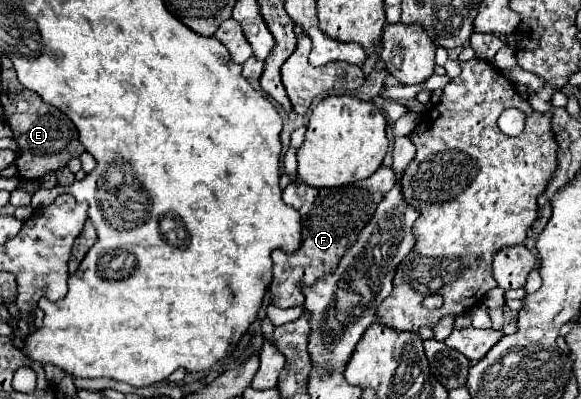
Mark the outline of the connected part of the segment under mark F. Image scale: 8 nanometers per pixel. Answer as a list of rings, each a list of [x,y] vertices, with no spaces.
[[[380,165],[372,177],[338,189],[316,189],[304,185],[302,181],[294,181],[284,189],[284,203],[294,207],[302,217],[302,245],[296,253],[284,253],[280,249],[272,253],[274,281],[270,285],[270,291],[274,305],[296,307],[304,303],[302,287],[312,287],[318,279],[336,269],[344,253],[348,253],[348,249],[356,243],[358,233],[376,213],[382,197],[392,189],[396,181],[396,173],[390,167]]]

